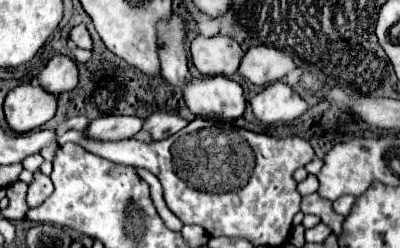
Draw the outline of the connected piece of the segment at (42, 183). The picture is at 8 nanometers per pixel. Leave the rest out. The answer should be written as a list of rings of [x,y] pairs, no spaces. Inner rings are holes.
[[[37,172],[35,180],[29,184],[29,192],[27,192],[27,204],[29,208],[41,206],[41,202],[45,202],[53,192],[53,182],[49,176]]]

